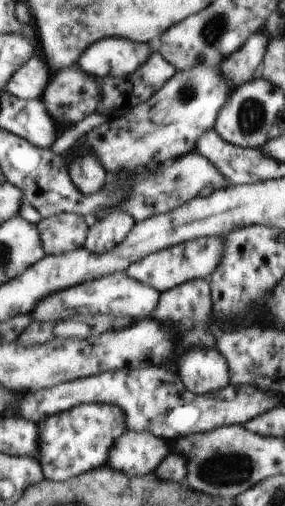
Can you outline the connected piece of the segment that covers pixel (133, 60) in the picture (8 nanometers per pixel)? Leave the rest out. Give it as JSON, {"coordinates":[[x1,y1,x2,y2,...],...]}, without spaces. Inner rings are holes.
{"coordinates":[[103,38,101,42,93,42,85,54,80,54,79,60,75,64,88,75,92,77,124,77,131,74,143,61,151,54,149,46,145,44,133,44,129,40,121,38]]}

